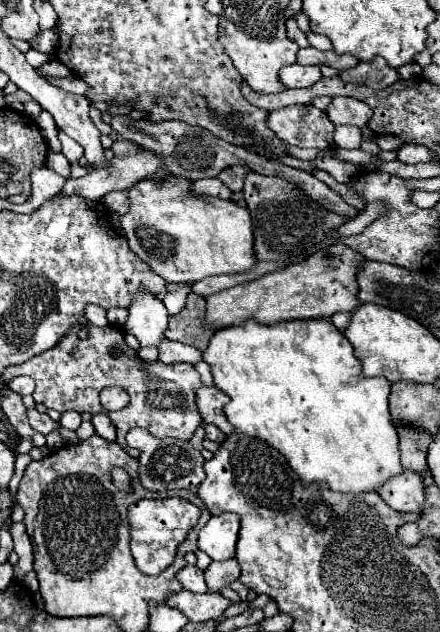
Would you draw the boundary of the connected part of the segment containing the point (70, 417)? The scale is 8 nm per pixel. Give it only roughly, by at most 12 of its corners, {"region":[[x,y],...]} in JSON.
{"region":[[74,410],[62,414],[62,428],[78,430],[80,414]]}

